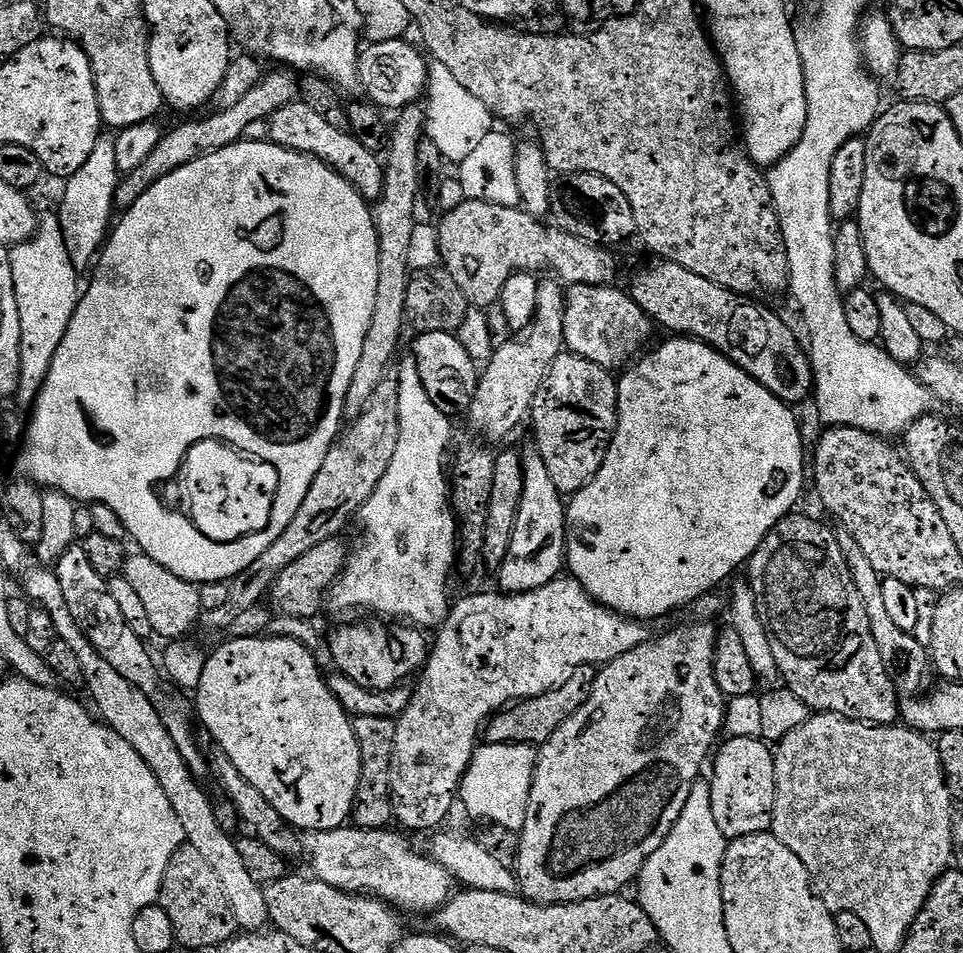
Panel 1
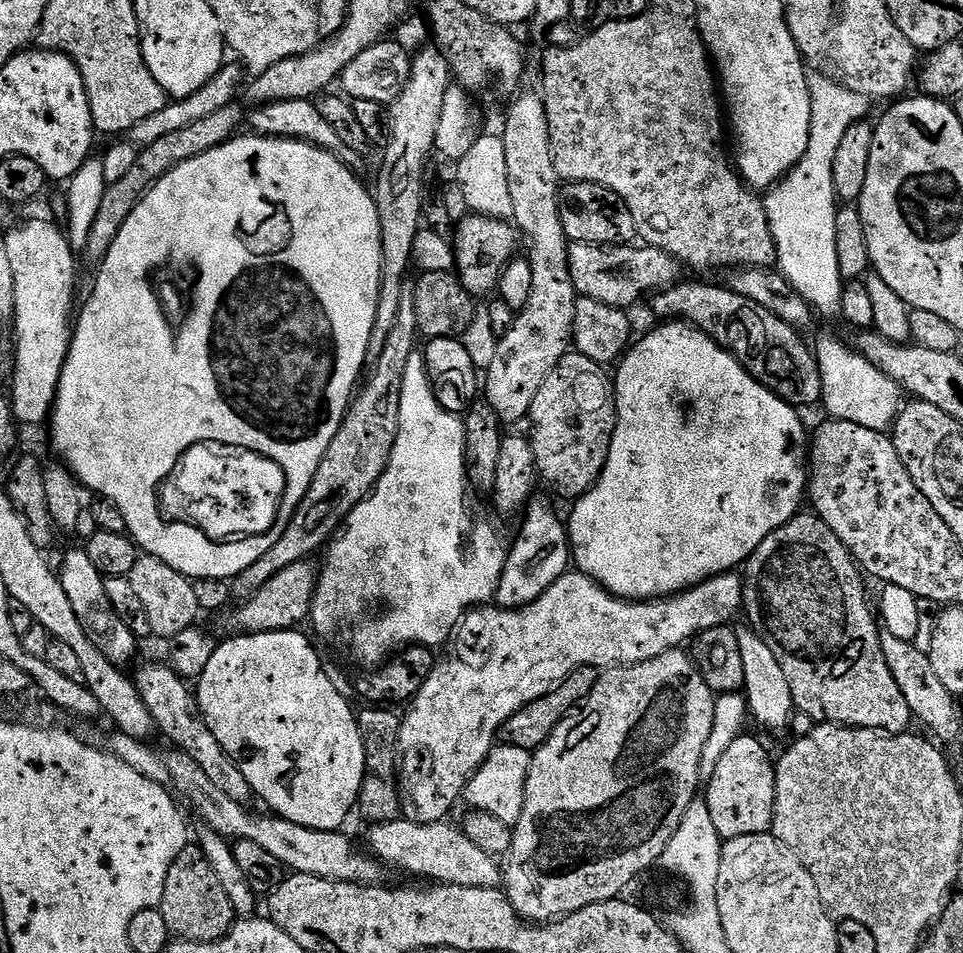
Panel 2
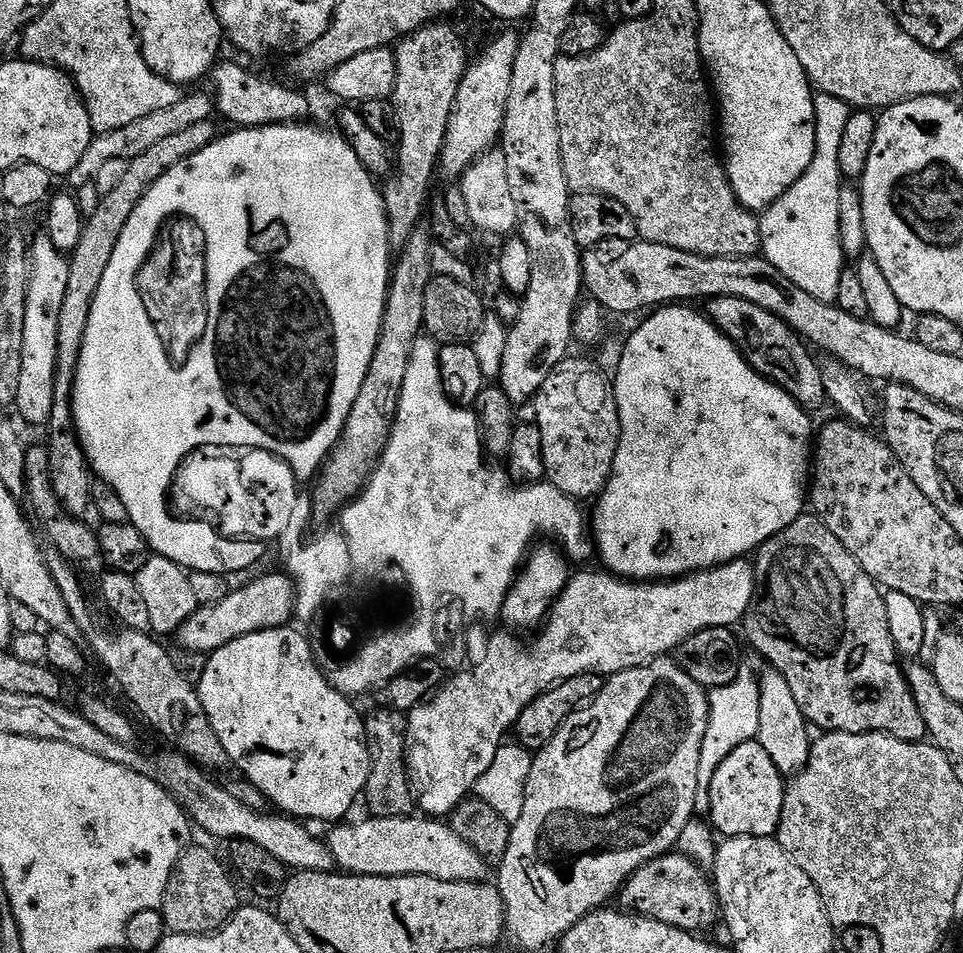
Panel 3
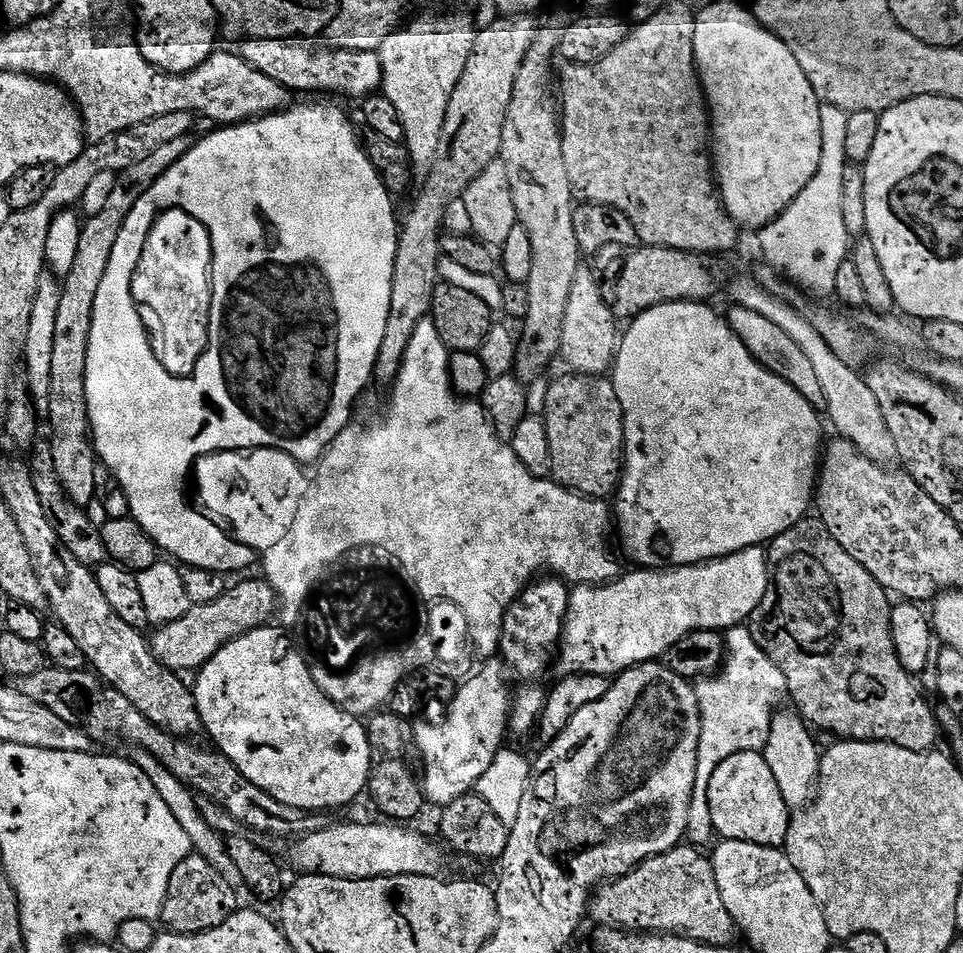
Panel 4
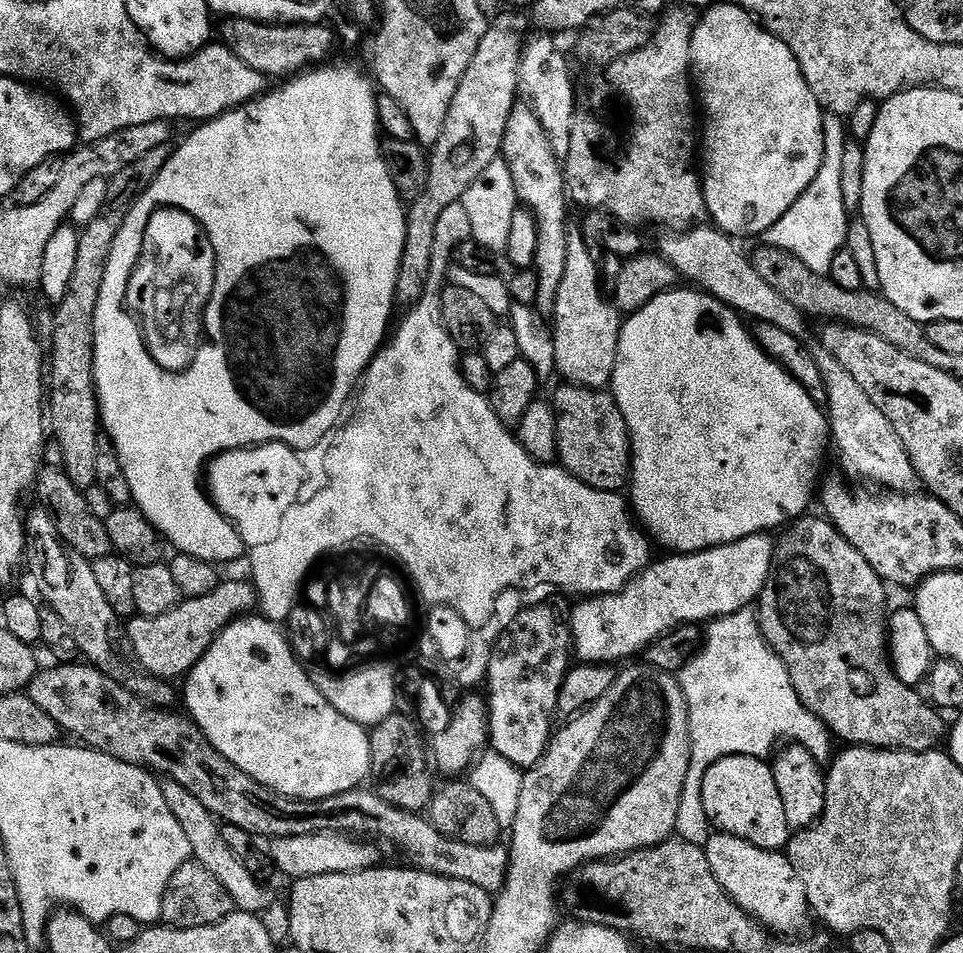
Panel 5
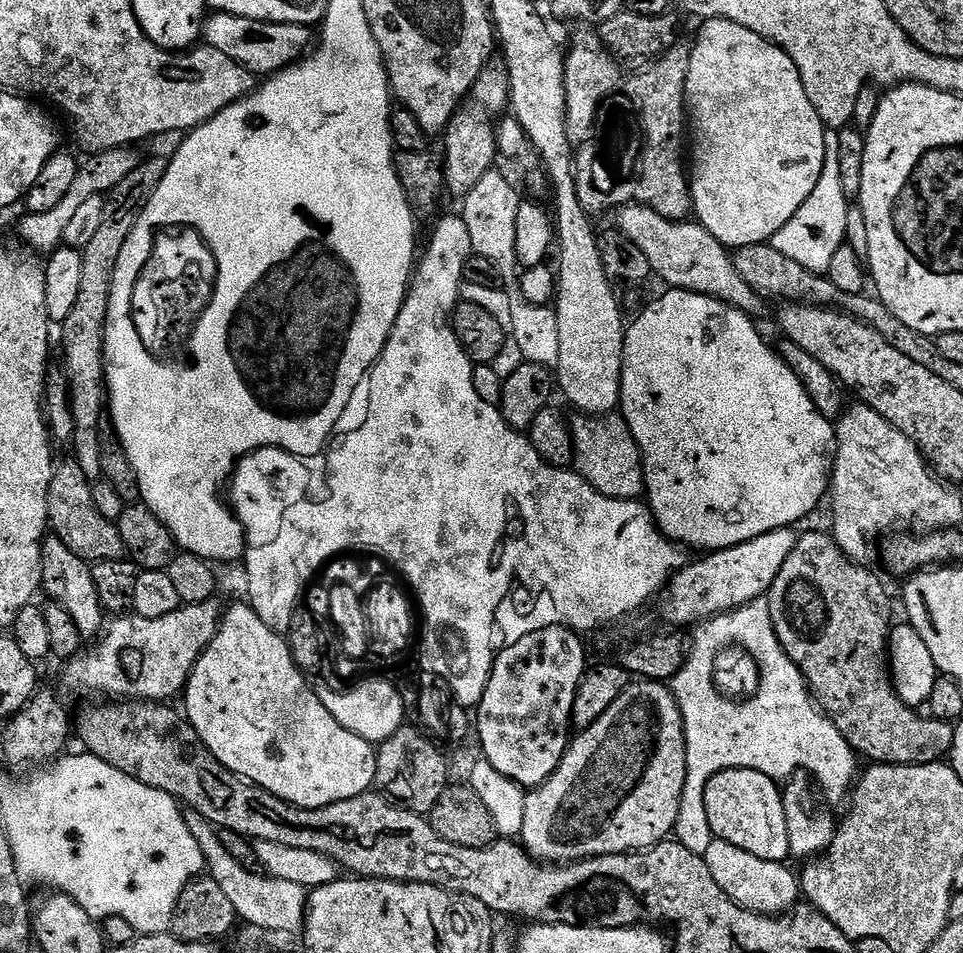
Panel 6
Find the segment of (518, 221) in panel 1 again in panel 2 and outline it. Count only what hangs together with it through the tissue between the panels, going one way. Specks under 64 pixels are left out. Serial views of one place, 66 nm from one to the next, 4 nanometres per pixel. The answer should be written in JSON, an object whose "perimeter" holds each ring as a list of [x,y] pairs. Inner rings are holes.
{"perimeter":[[[469,214],[459,221],[455,225],[454,235],[455,271],[466,291],[476,298],[481,298],[487,292],[495,293],[506,266],[517,259],[520,242],[522,248],[521,233],[515,223],[507,219]],[[569,243],[570,274],[577,293],[585,300],[632,310],[643,296],[651,297],[681,283],[682,265],[679,260],[657,248],[636,247],[632,244]]]}

